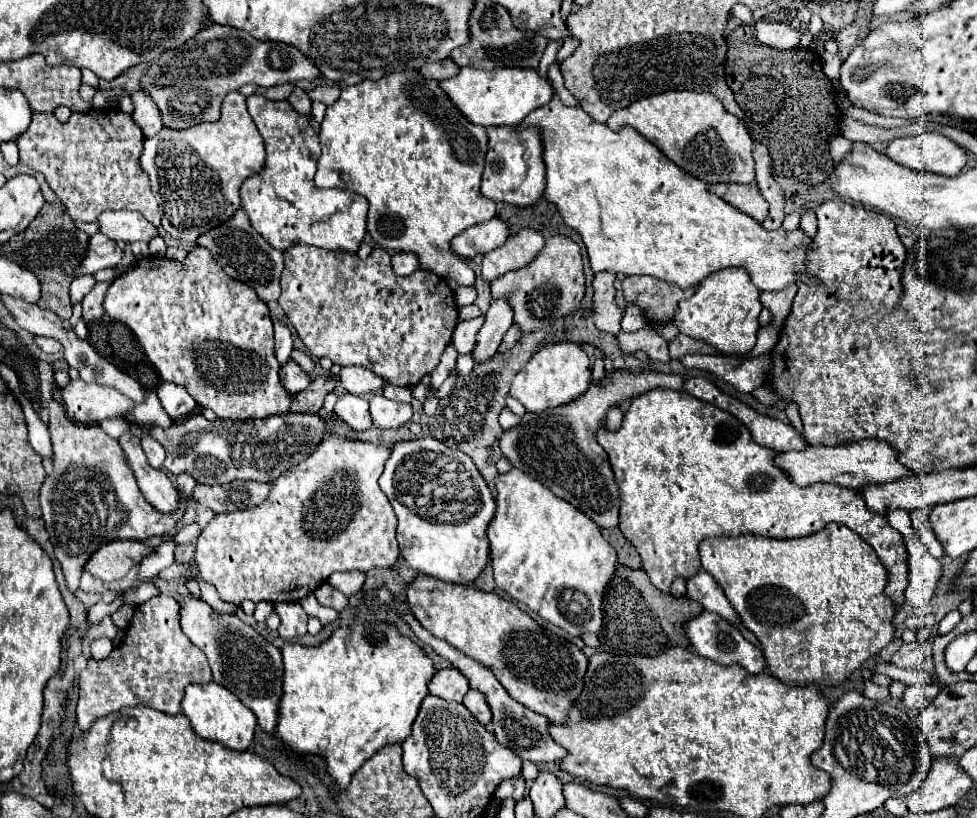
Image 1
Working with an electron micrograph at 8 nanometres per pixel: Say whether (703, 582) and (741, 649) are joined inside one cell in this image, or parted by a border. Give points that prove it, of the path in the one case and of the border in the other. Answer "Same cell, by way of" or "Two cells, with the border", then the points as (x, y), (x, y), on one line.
Two cells, with the border (705, 610), (711, 611), (712, 613), (717, 613), (718, 615), (720, 615), (720, 617), (727, 619), (731, 624), (734, 625)

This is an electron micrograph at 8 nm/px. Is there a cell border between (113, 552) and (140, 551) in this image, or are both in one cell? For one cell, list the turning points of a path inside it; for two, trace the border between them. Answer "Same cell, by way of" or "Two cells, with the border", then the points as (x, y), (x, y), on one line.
Same cell, by way of (126, 551)

